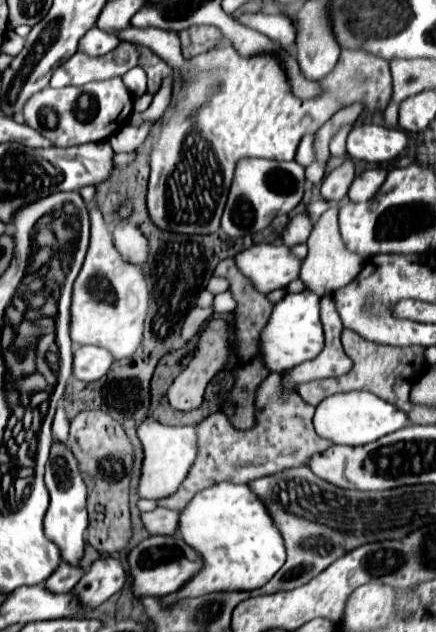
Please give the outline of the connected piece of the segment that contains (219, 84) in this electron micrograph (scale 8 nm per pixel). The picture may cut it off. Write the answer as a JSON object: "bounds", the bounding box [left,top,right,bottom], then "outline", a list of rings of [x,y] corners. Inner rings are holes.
{"bounds":[118,26,392,232],"outline":[[[130,26],[118,36],[120,40],[148,46],[188,80],[188,88],[176,102],[172,116],[162,124],[150,158],[148,212],[158,228],[170,232],[218,232],[236,160],[244,156],[292,160],[300,140],[306,134],[314,134],[338,110],[360,102],[362,114],[352,124],[356,128],[374,112],[384,112],[392,98],[388,92],[388,62],[358,48],[342,48],[336,68],[318,82],[322,94],[300,100],[292,94],[290,80],[276,54],[242,56],[234,46],[228,46],[228,52],[204,52],[186,60],[180,54],[176,32]],[[194,68],[198,68],[196,76],[190,74]]]}

